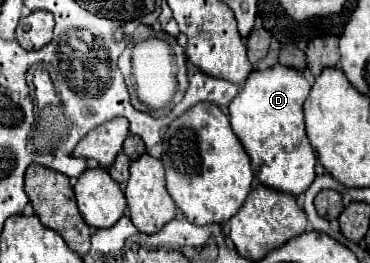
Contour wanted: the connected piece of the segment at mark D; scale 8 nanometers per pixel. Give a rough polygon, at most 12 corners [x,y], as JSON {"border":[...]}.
{"border":[[253,70],[229,106],[261,184],[299,196],[315,180],[309,82]]}

